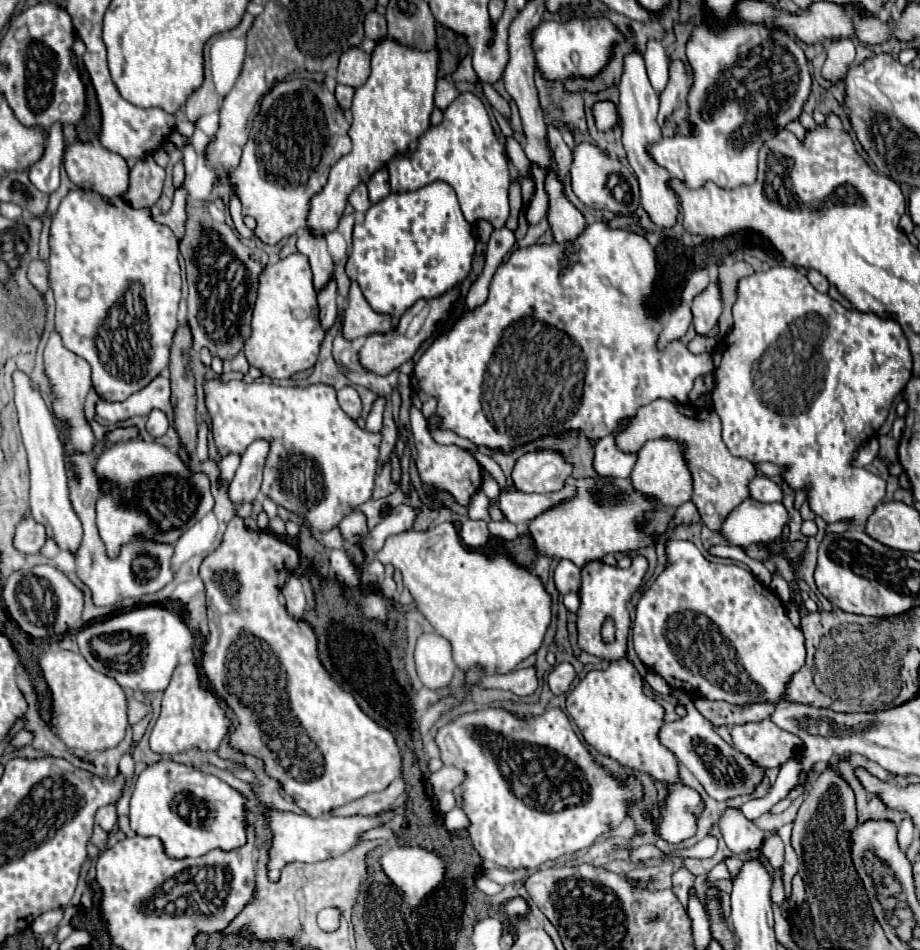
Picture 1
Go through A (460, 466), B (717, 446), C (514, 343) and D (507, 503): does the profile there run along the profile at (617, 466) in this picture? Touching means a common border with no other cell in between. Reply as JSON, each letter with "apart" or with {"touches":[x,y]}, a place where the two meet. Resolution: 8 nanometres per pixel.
{"A":"apart","B":{"touches":[618,434]},"C":{"touches":[614,428]},"D":"apart"}

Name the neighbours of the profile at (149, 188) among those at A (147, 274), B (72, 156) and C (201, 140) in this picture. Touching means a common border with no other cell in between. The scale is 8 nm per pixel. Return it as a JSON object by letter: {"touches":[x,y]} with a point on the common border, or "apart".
{"A":{"touches":[135,207]},"B":{"touches":[127,184]},"C":"apart"}

